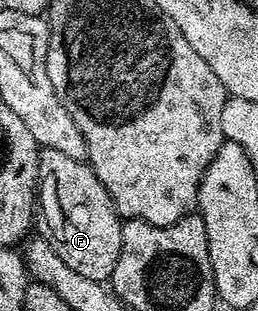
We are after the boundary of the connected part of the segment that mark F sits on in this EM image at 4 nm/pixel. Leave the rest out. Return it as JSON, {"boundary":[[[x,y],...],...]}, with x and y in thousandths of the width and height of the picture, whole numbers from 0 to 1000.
{"boundary":[[[151,479],[140,662],[155,678],[155,727],[163,714],[178,736],[171,762],[217,823],[233,823],[264,862],[310,875],[310,887],[422,910],[465,823],[481,704],[345,518],[248,502],[248,489]]]}

